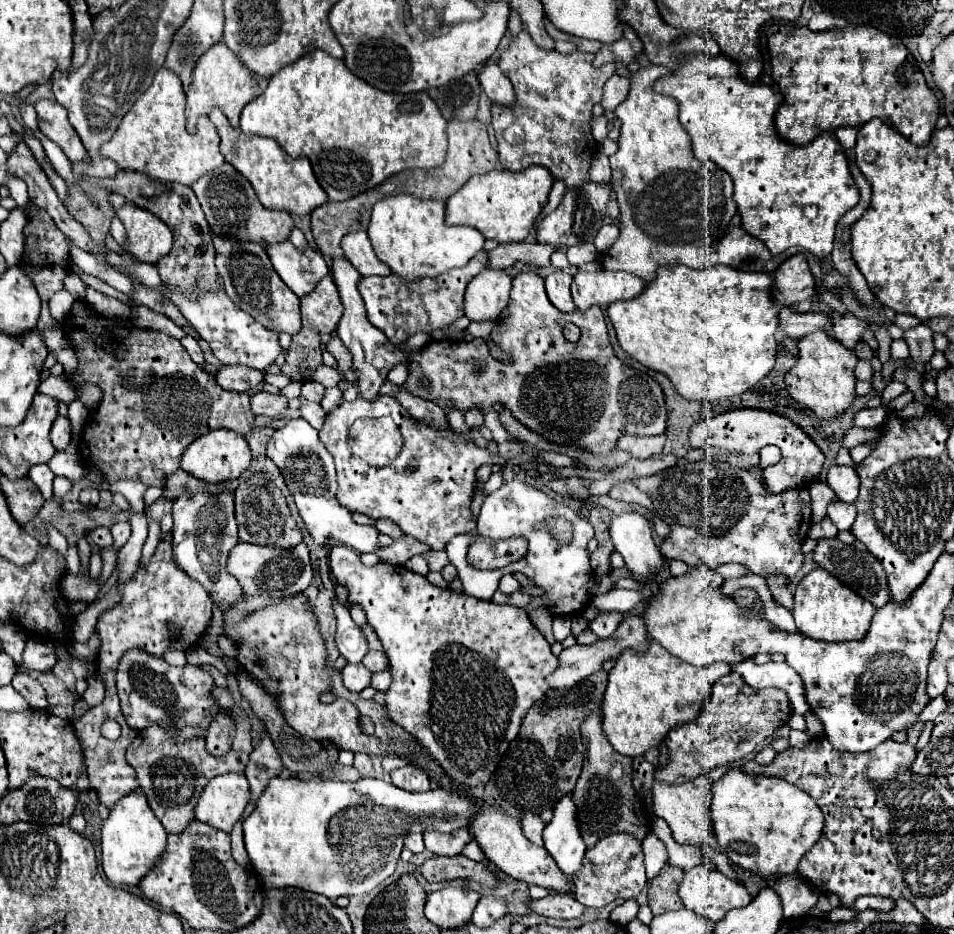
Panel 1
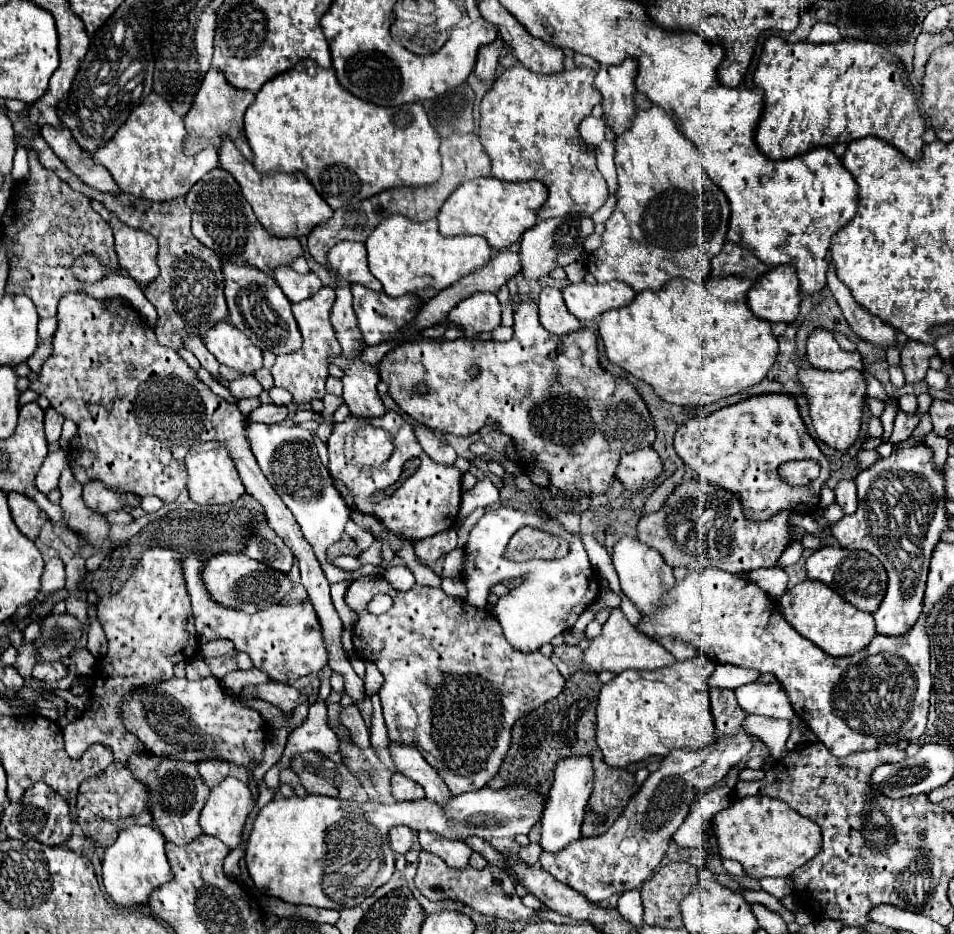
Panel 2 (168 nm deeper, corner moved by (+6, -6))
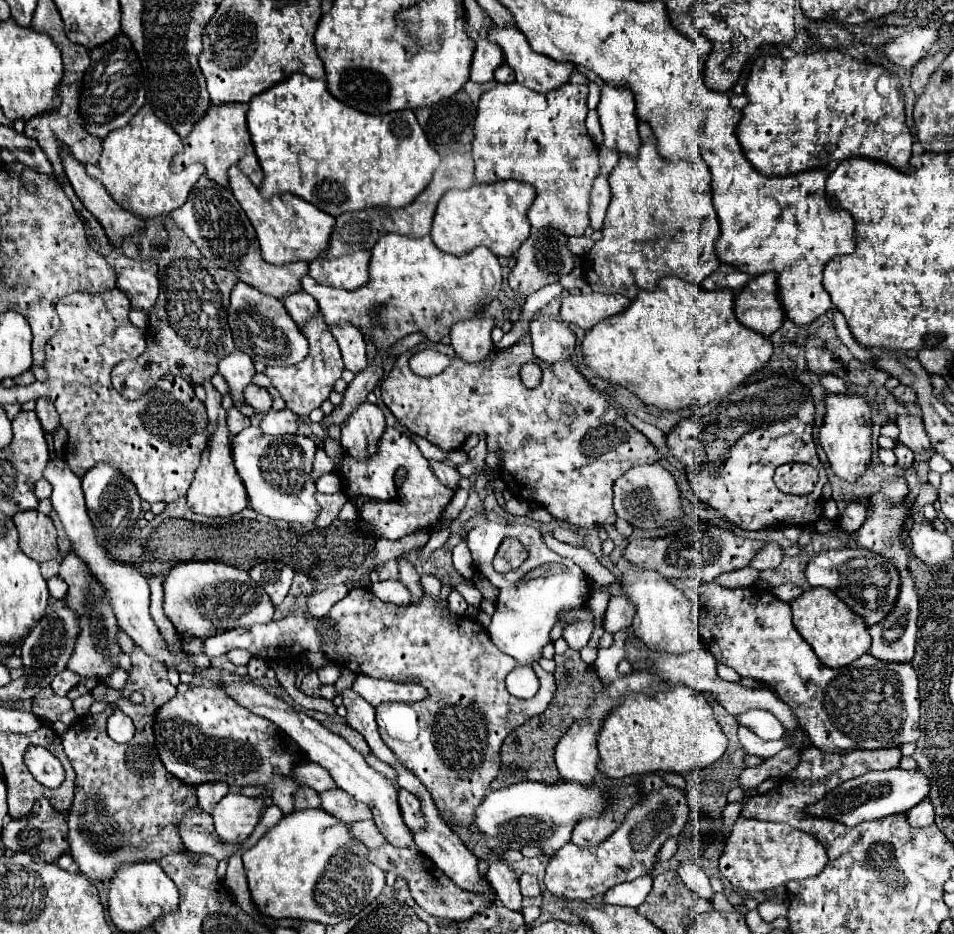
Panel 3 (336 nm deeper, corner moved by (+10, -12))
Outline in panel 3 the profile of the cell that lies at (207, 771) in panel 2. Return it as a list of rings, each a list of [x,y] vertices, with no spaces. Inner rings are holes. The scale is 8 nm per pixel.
[[[212,781],[212,783],[196,785],[198,805],[202,805],[202,809],[206,809],[206,813],[210,813],[210,809],[214,809],[218,799],[222,799],[226,793],[228,793],[228,785],[222,783],[222,781]]]

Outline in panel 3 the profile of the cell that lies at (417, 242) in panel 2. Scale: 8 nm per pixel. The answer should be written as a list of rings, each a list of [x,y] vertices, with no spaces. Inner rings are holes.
[[[386,233],[378,239],[370,253],[370,281],[364,289],[334,291],[332,287],[314,283],[310,275],[302,279],[302,289],[318,301],[328,325],[350,321],[366,333],[376,347],[394,345],[416,331],[424,333],[428,341],[438,343],[444,335],[448,335],[454,321],[482,311],[498,295],[502,285],[498,257],[486,247],[476,247],[458,257],[440,251],[430,235],[414,239],[398,233]],[[374,307],[378,309],[382,327],[374,327],[368,317],[368,311]]]

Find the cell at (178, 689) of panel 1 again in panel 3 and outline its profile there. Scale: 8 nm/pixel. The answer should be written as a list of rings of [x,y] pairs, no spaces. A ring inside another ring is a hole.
[[[198,685],[184,695],[178,693],[158,709],[152,729],[164,767],[180,781],[188,785],[206,781],[224,781],[234,787],[264,785],[274,805],[278,805],[282,813],[292,813],[292,795],[298,783],[294,783],[288,773],[300,763],[298,745],[272,721],[238,705],[220,685]]]

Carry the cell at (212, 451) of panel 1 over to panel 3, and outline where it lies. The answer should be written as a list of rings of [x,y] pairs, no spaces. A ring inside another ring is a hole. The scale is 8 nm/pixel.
[[[212,389],[206,391],[208,399],[206,399],[206,411],[208,411],[208,421],[210,421],[210,449],[202,451],[202,459],[200,465],[194,473],[194,481],[188,489],[188,507],[198,513],[198,515],[206,515],[206,517],[228,517],[234,513],[240,513],[242,509],[248,507],[248,495],[246,495],[246,487],[242,485],[240,475],[234,469],[232,463],[232,449],[230,449],[230,433],[226,427],[226,411],[220,407],[222,395]]]

